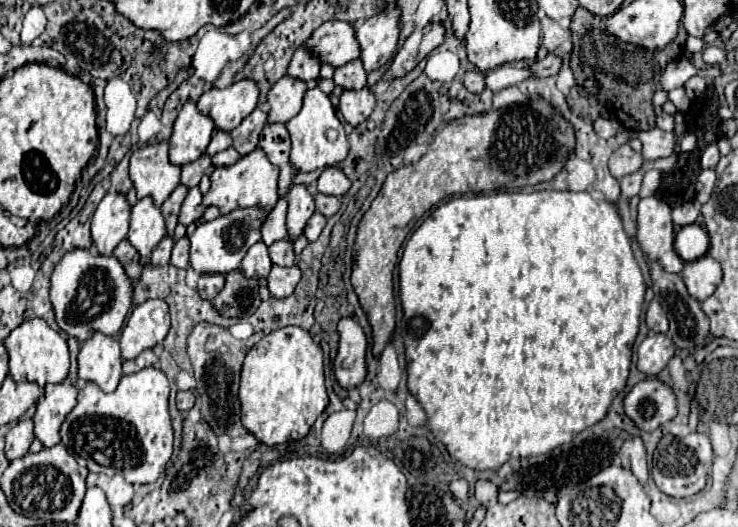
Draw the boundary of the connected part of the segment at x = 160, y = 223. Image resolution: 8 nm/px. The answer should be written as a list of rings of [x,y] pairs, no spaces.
[[[149,197],[135,203],[131,209],[131,225],[127,233],[127,241],[139,251],[139,261],[145,265],[149,261],[151,251],[165,237],[165,221],[161,217],[159,207],[153,205]]]

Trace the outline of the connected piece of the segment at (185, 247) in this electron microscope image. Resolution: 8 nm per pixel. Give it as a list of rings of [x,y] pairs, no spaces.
[[[183,237],[175,243],[173,253],[171,253],[171,265],[179,267],[179,269],[189,267],[189,241],[187,241],[187,237]]]

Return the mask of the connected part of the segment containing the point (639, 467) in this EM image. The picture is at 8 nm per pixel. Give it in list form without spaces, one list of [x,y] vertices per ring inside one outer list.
[[[635,437],[625,441],[619,451],[619,457],[623,461],[623,467],[627,467],[639,479],[639,483],[645,485],[649,477],[649,469],[647,469],[647,457],[645,457],[645,447],[641,439]]]

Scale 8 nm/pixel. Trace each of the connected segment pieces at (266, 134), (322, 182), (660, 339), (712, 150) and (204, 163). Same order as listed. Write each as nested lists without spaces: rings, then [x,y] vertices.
[[[273,123],[267,125],[261,131],[259,137],[259,147],[267,153],[269,161],[275,163],[281,169],[279,175],[279,195],[287,195],[289,187],[293,185],[293,167],[289,163],[289,151],[291,151],[291,143],[289,143],[289,133],[285,129],[285,125],[281,123]]]
[[[327,167],[317,183],[319,193],[323,195],[333,195],[333,197],[341,197],[349,191],[351,181],[345,177],[345,173],[339,167]]]
[[[651,333],[645,337],[645,341],[639,345],[637,351],[637,369],[649,377],[655,377],[661,369],[667,367],[669,359],[673,357],[675,347],[667,335]]]
[[[711,143],[711,145],[707,145],[707,149],[705,149],[703,155],[701,155],[701,167],[711,167],[711,169],[715,169],[717,161],[719,161],[717,143]]]
[[[201,155],[197,161],[185,165],[185,167],[181,169],[181,183],[183,183],[187,189],[197,187],[199,181],[201,181],[201,177],[203,177],[203,171],[205,171],[209,165],[211,165],[211,161],[209,161],[207,155]]]

